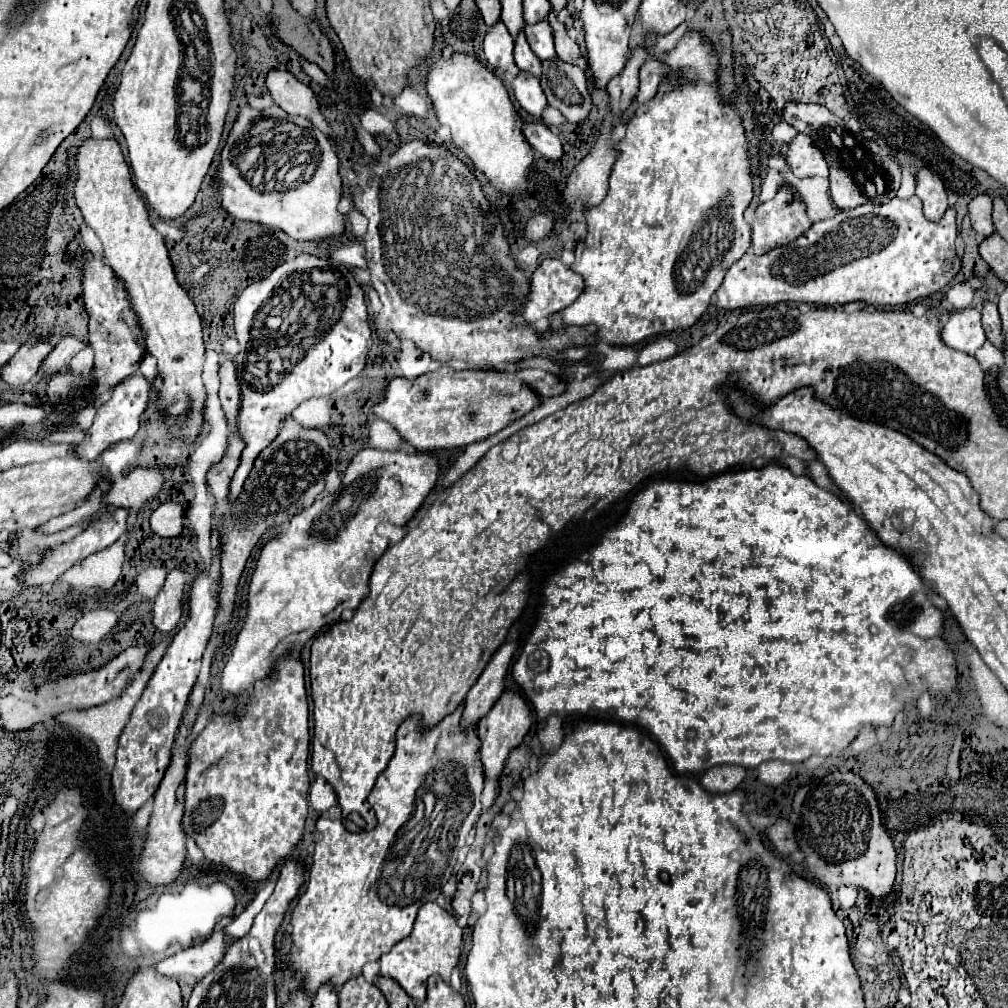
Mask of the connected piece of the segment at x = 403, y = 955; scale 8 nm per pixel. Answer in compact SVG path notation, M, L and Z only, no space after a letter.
M428 901L420 907L412 933L396 943L390 953L380 957L380 975L392 977L400 983L400 987L418 1003L426 999L426 981L430 975L440 975L444 983L450 983L450 973L458 965L462 945L462 929L456 923L456 917L434 901Z

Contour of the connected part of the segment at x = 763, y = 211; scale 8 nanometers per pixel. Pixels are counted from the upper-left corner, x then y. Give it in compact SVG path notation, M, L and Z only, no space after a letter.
M790 187L780 189L776 193L776 197L772 201L764 201L758 205L758 209L754 211L754 219L752 219L752 245L748 251L752 253L766 253L774 247L782 247L792 243L796 237L800 237L808 227L810 227L810 219L806 215L806 207L802 203L802 199L798 197L796 189L790 191Z

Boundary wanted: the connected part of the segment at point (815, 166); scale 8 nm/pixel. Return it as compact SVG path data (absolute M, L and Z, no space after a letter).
M796 135L784 153L784 161L788 163L794 177L828 177L828 165L818 147L814 147L808 135Z

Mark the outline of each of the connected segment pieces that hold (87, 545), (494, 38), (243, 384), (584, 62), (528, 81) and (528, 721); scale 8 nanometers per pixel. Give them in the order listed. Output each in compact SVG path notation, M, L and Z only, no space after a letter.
M114 509L110 521L106 521L106 523L104 523L104 521L96 521L96 523L92 523L86 531L82 531L78 537L74 537L72 541L62 543L62 545L50 549L50 551L46 553L42 565L38 565L38 567L34 567L34 569L28 569L28 571L22 575L24 581L26 581L26 585L54 583L54 581L56 581L62 573L66 573L74 563L78 563L78 561L82 561L82 559L86 559L86 557L90 557L90 555L94 555L94 553L98 553L98 551L102 551L102 549L114 545L122 535L128 535L128 533L130 533L128 519L130 519L130 509Z
M502 21L488 29L484 37L484 53L492 69L504 71L512 77L520 73L520 69L514 63L514 39L508 35L508 29L504 27Z
M298 255L294 261L278 265L270 275L250 283L234 303L234 327L240 343L236 357L236 377L240 383L238 431L246 443L240 465L230 483L230 501L236 501L244 489L254 461L276 439L280 423L310 397L326 397L338 391L348 379L360 375L368 355L370 321L364 301L364 291L356 283L346 265L332 265L316 255Z
M554 11L550 13L548 21L550 21L550 27L554 29L554 43L556 43L556 53L558 53L558 57L560 57L562 61L566 61L566 63L570 63L570 65L576 65L576 67L580 67L580 69L586 71L586 69L588 69L588 59L582 57L578 43L568 37L564 25L558 21L558 17L556 17Z
M522 71L514 79L514 97L524 111L528 111L536 121L542 121L542 113L548 107L548 101L538 77Z
M502 693L500 699L496 701L496 705L490 709L490 713L478 723L478 739L482 743L480 747L480 763L482 763L482 771L486 779L496 779L500 781L500 775L504 771L506 759L510 755L510 751L514 751L516 747L522 745L528 729L532 725L532 717L530 717L530 707L526 703L526 699L518 693Z

